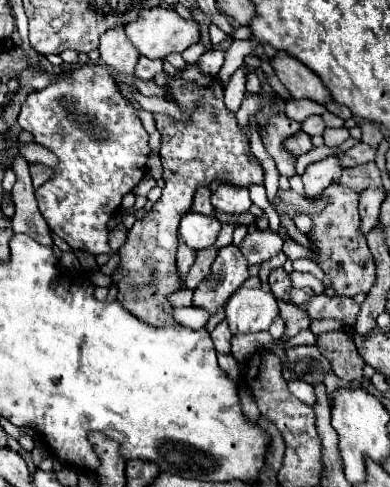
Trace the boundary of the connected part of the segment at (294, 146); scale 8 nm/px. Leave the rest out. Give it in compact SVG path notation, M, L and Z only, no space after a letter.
M298 131L296 135L284 139L284 149L296 159L296 157L300 157L302 153L308 153L310 149L314 149L314 145L312 145L312 141L310 141L310 135L306 135L304 131Z

